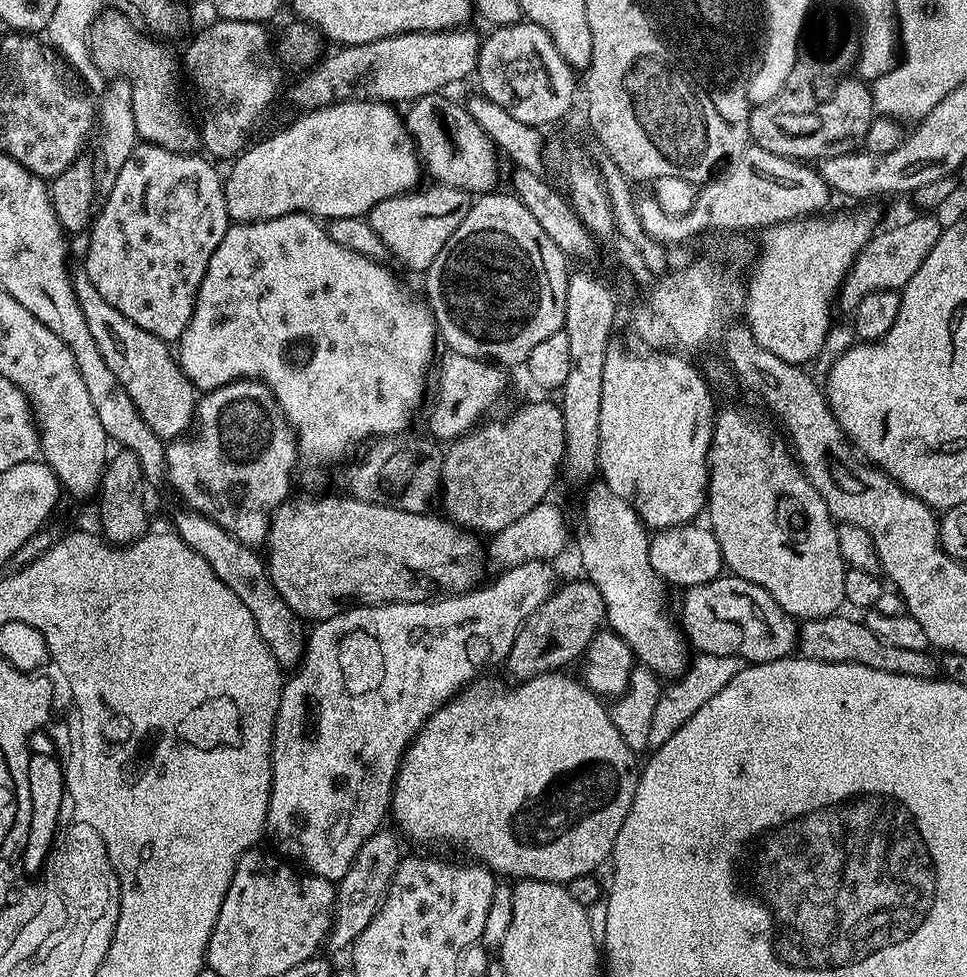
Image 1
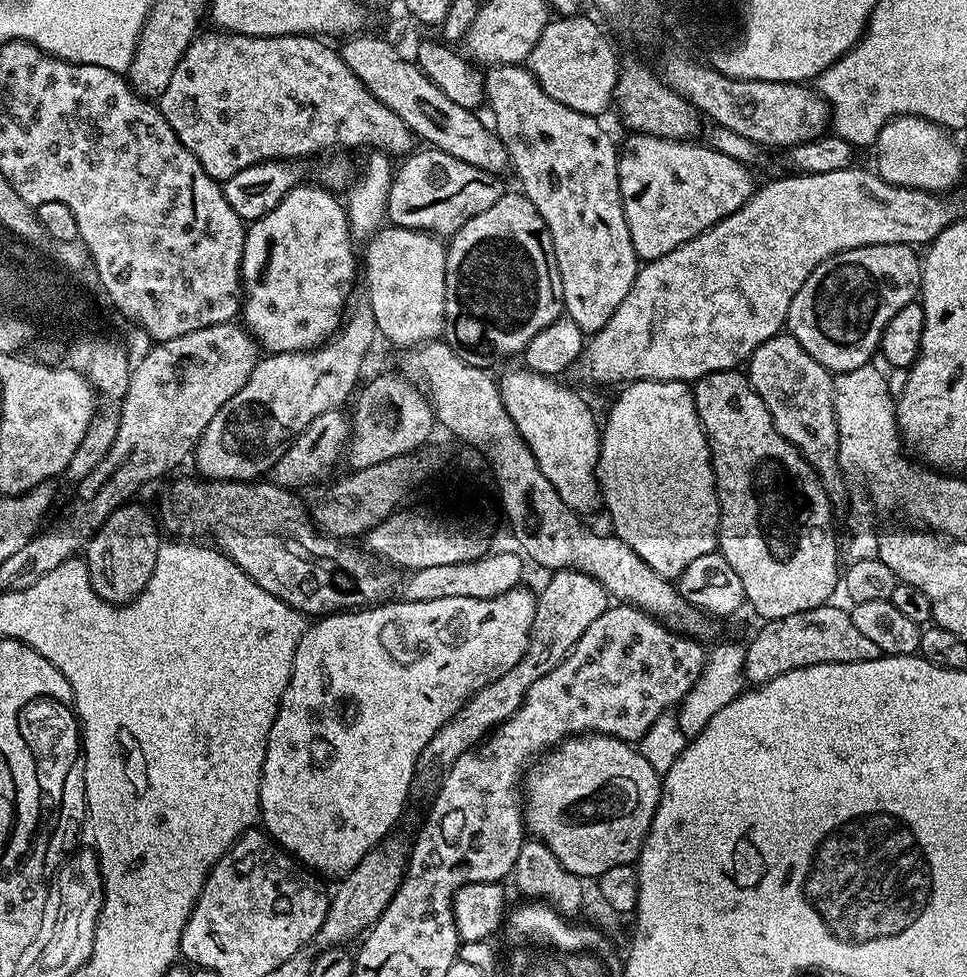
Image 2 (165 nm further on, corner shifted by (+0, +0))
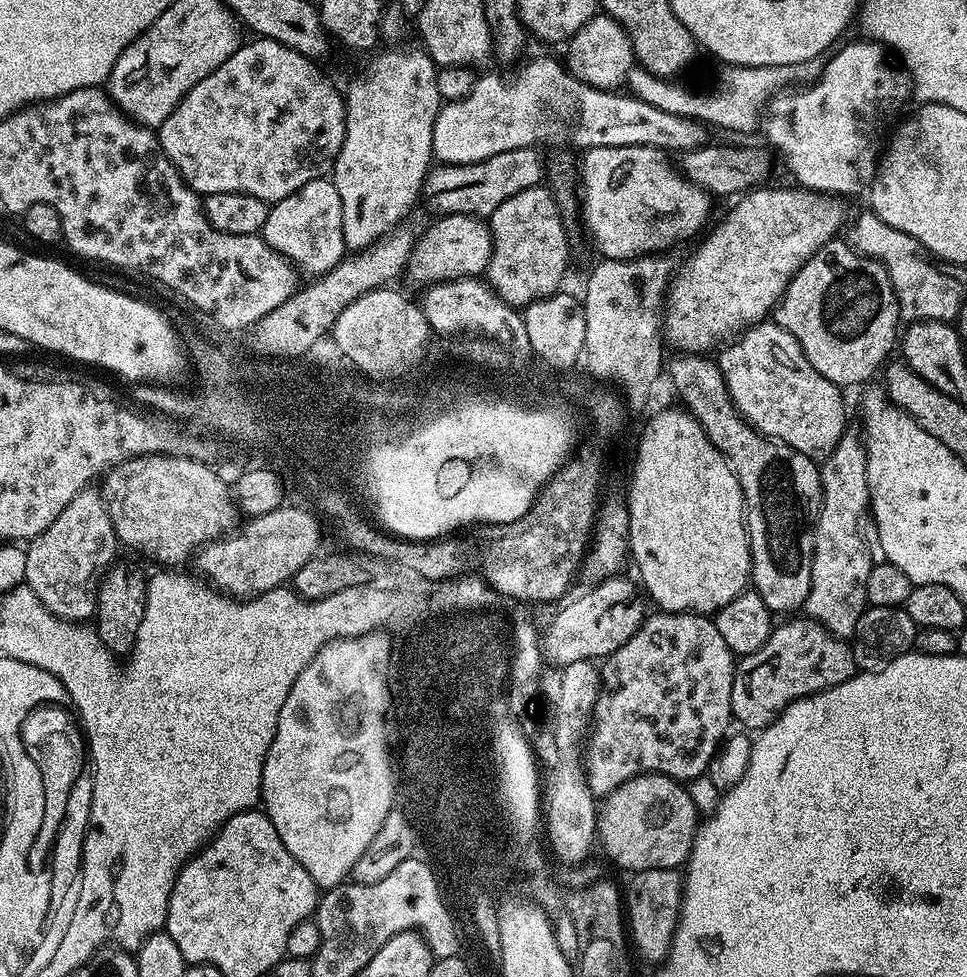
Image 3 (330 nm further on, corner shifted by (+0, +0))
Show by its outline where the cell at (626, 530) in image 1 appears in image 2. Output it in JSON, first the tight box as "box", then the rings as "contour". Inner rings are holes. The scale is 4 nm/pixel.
{"box":[499,371,602,514],"contour":[[[519,371],[508,372],[504,377],[499,377],[501,400],[510,418],[517,424],[522,438],[533,452],[542,474],[550,481],[550,486],[558,490],[558,498],[562,498],[562,502],[566,502],[566,506],[570,506],[578,514],[592,512],[596,507],[599,509],[602,504],[602,493],[600,481],[596,478],[596,464],[600,460],[602,428],[599,423],[596,425],[596,416],[592,413],[593,405],[588,400],[580,404],[584,396],[576,400],[580,392],[575,387],[567,388],[566,385],[559,384],[559,379],[537,372]]]}

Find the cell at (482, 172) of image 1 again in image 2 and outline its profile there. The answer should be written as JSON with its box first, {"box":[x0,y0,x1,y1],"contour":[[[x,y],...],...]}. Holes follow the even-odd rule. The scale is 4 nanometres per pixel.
{"box":[158,30,414,182],"contour":[[[212,30],[209,36],[197,35],[188,49],[185,50],[184,56],[174,67],[169,85],[158,98],[158,107],[161,114],[166,118],[166,122],[170,122],[174,134],[178,134],[182,146],[186,146],[186,150],[190,150],[190,154],[194,154],[194,158],[198,158],[202,170],[206,170],[206,174],[210,174],[218,182],[229,180],[231,176],[246,170],[251,164],[263,164],[266,160],[297,162],[296,160],[302,159],[303,156],[312,156],[315,152],[329,151],[328,153],[331,153],[333,150],[344,150],[340,148],[356,148],[359,144],[370,144],[371,149],[381,150],[393,157],[407,157],[413,151],[414,137],[406,126],[406,122],[402,122],[402,118],[398,118],[398,114],[394,114],[394,110],[390,110],[390,106],[378,102],[378,98],[374,98],[374,94],[370,94],[370,90],[366,90],[366,86],[357,78],[354,70],[350,70],[350,66],[346,66],[346,62],[340,57],[339,51],[335,47],[331,48],[328,44],[331,43],[315,36],[306,35],[237,36],[235,34],[221,34],[216,30]]]}

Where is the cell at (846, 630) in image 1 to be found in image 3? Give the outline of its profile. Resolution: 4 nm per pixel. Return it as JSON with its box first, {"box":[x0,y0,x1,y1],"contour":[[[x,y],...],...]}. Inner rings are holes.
{"box":[730,618,858,730],"contour":[[[789,618],[784,624],[776,624],[770,638],[766,638],[766,642],[757,652],[739,657],[732,673],[732,689],[730,690],[732,714],[737,725],[745,724],[744,728],[748,730],[751,730],[750,728],[763,730],[795,700],[838,686],[856,675],[858,671],[856,659],[852,653],[851,643],[847,639],[830,634],[830,630],[823,628],[817,620],[796,619],[800,618]]]}

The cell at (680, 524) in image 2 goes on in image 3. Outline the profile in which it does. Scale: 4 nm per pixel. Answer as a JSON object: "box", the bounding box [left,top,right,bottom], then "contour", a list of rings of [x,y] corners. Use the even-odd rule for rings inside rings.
{"box":[626,407,752,614],"contour":[[[683,407],[660,412],[644,428],[626,505],[629,514],[627,551],[640,571],[643,591],[652,595],[657,609],[665,612],[715,614],[738,598],[752,579],[748,525],[744,518],[744,495],[724,455],[706,438],[702,426]]]}

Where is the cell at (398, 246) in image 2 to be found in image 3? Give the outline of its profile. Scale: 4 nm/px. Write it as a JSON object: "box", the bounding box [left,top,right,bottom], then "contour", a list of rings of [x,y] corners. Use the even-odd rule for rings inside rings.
{"box":[406,212,492,286],"contour":[[[457,212],[441,215],[424,233],[419,233],[409,256],[406,276],[419,286],[441,284],[443,280],[476,278],[487,273],[491,257],[492,229],[483,219]]]}

